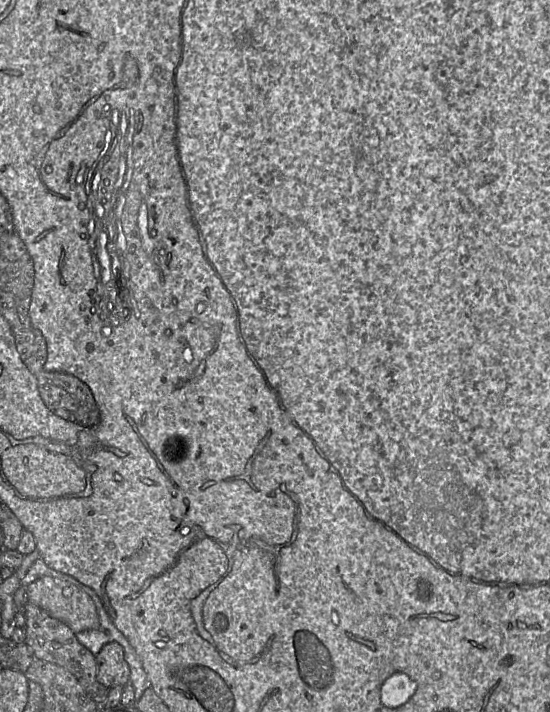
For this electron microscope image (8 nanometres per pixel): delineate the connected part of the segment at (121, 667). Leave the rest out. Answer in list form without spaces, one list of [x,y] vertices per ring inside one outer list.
[[[117,642],[105,644],[96,655],[97,681],[107,688],[124,687],[129,683],[130,668],[123,647]]]

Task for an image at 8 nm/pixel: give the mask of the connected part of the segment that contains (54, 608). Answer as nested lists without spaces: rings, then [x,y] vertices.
[[[43,576],[27,586],[28,600],[65,623],[75,634],[99,628],[93,600],[68,581]]]

